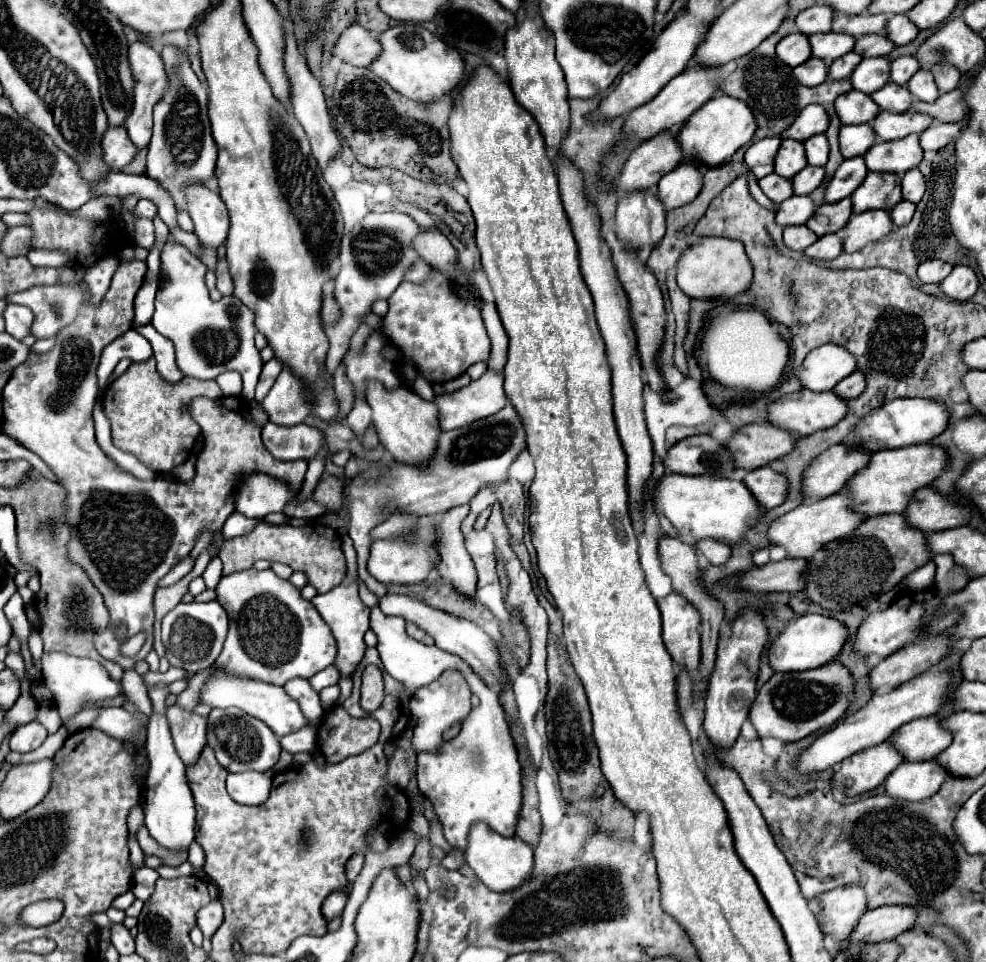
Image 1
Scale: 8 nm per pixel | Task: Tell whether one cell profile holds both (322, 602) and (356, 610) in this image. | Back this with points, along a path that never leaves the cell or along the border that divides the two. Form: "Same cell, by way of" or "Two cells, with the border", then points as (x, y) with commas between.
Same cell, by way of (339, 607)

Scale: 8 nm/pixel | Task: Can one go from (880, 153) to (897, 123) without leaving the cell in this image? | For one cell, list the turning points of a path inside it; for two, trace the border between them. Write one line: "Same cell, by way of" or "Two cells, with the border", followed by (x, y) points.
Two cells, with the border (877, 142), (881, 143), (884, 141), (900, 140), (901, 138), (905, 138), (905, 136), (909, 136), (909, 134), (914, 133), (920, 135)

